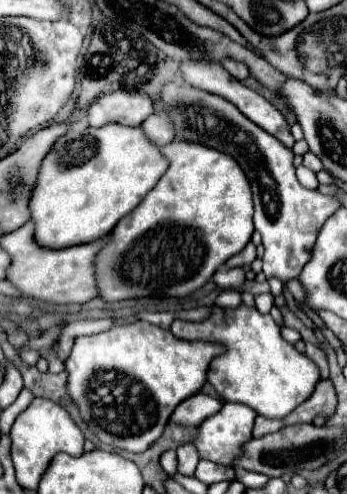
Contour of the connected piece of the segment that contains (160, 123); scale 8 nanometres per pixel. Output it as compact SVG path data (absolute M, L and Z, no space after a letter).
M150 115L148 121L144 121L140 127L156 147L164 147L174 139L172 137L172 125L168 125L168 121L164 121L164 117Z

